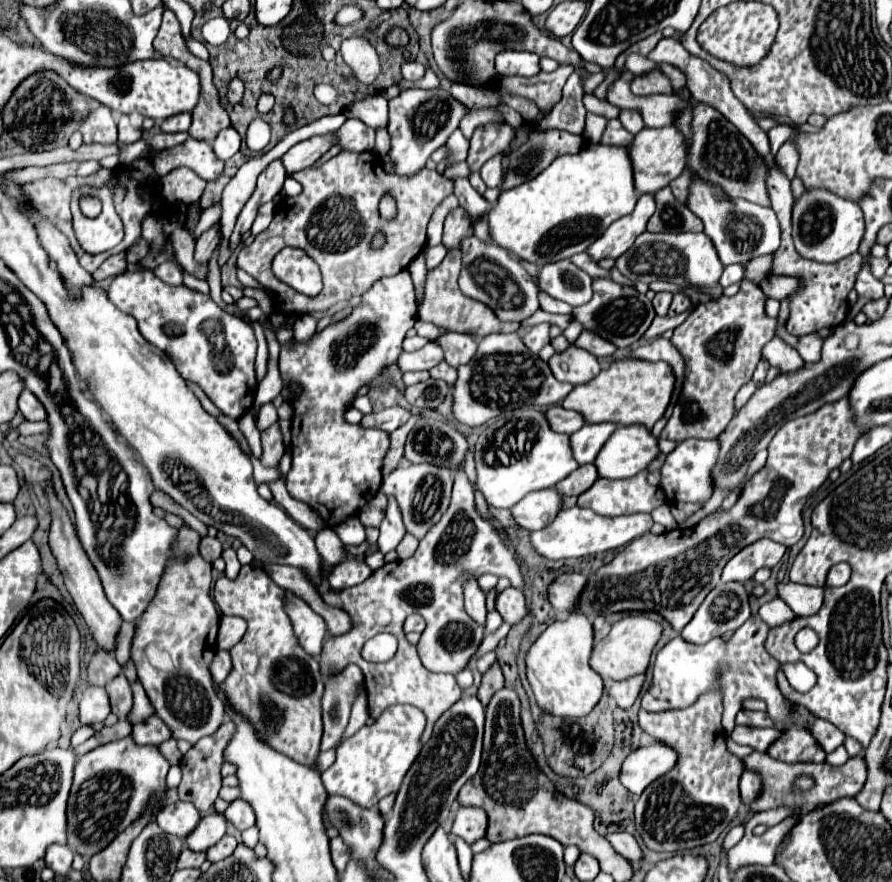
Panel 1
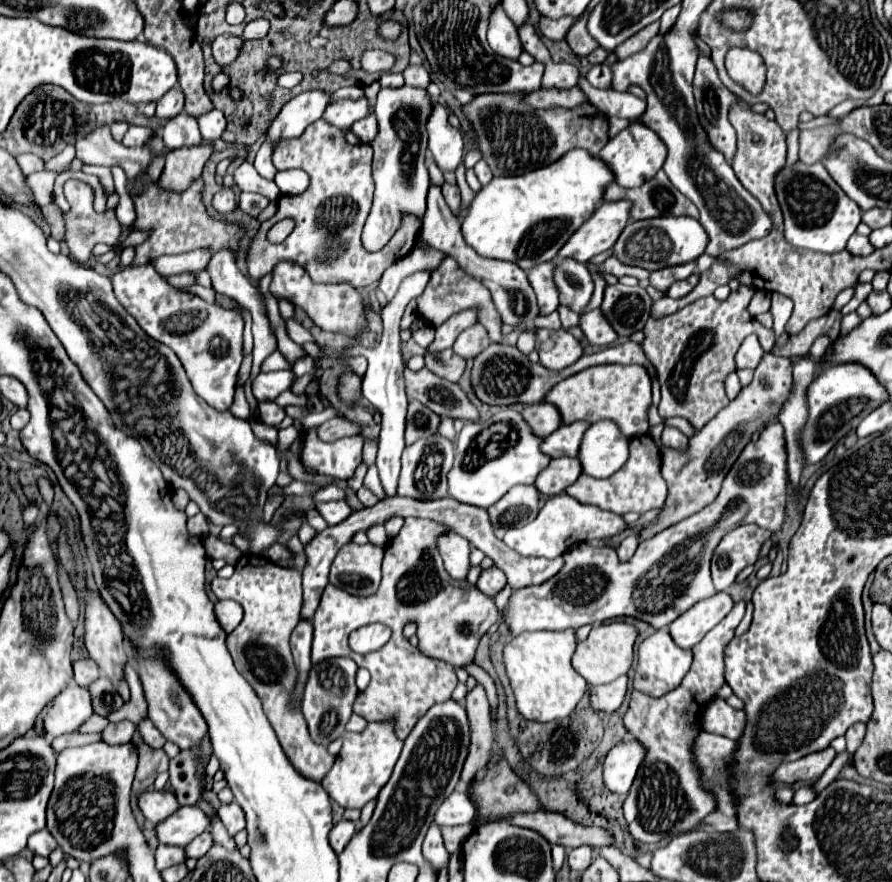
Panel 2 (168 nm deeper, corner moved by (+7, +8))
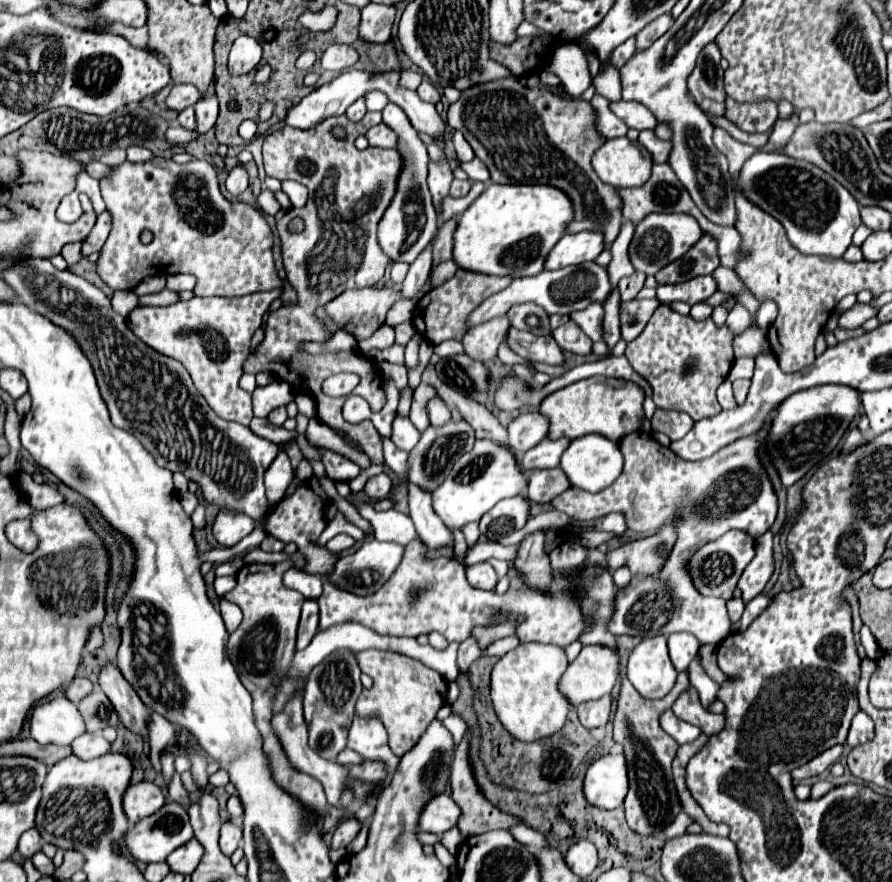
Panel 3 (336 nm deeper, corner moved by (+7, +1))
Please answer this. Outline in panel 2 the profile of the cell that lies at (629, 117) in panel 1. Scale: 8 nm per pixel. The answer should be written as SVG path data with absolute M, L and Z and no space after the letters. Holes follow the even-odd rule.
M579 77L579 89L585 93L585 97L599 107L607 117L625 117L625 119L637 119L645 113L645 99L633 95L633 93L619 93L614 89L595 89L585 77Z

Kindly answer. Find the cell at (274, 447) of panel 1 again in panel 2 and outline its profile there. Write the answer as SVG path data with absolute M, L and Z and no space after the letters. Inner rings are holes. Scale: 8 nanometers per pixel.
M259 403L259 411L261 411L261 417L263 417L263 423L265 425L279 425L283 419L285 419L285 409L279 407L277 403Z

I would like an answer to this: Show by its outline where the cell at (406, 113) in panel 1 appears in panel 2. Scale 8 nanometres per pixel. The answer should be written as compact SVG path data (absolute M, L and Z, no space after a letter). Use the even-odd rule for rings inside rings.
M399 87L399 89L381 89L375 103L375 115L379 121L379 135L371 143L375 155L373 155L373 177L375 177L375 199L373 209L369 213L369 219L363 229L363 245L369 251L379 251L385 247L385 243L395 235L395 231L401 227L401 221L405 215L415 215L419 221L425 217L425 197L429 189L429 171L425 165L425 151L427 151L427 129L423 123L427 123L427 111L431 111L431 99L427 91L419 91L415 87Z

